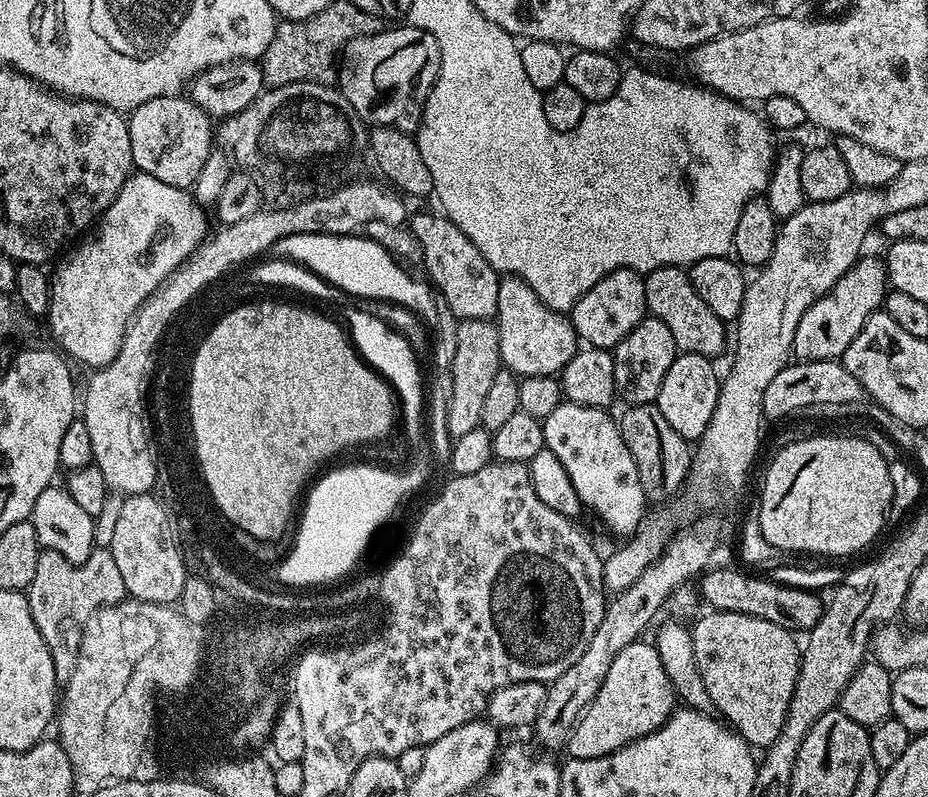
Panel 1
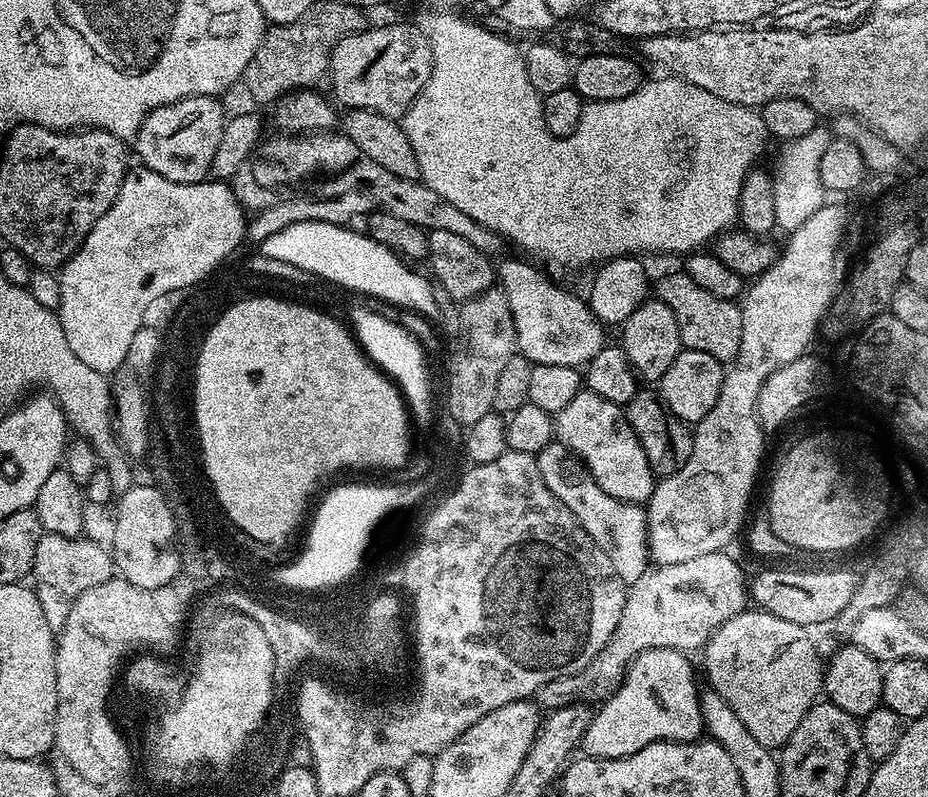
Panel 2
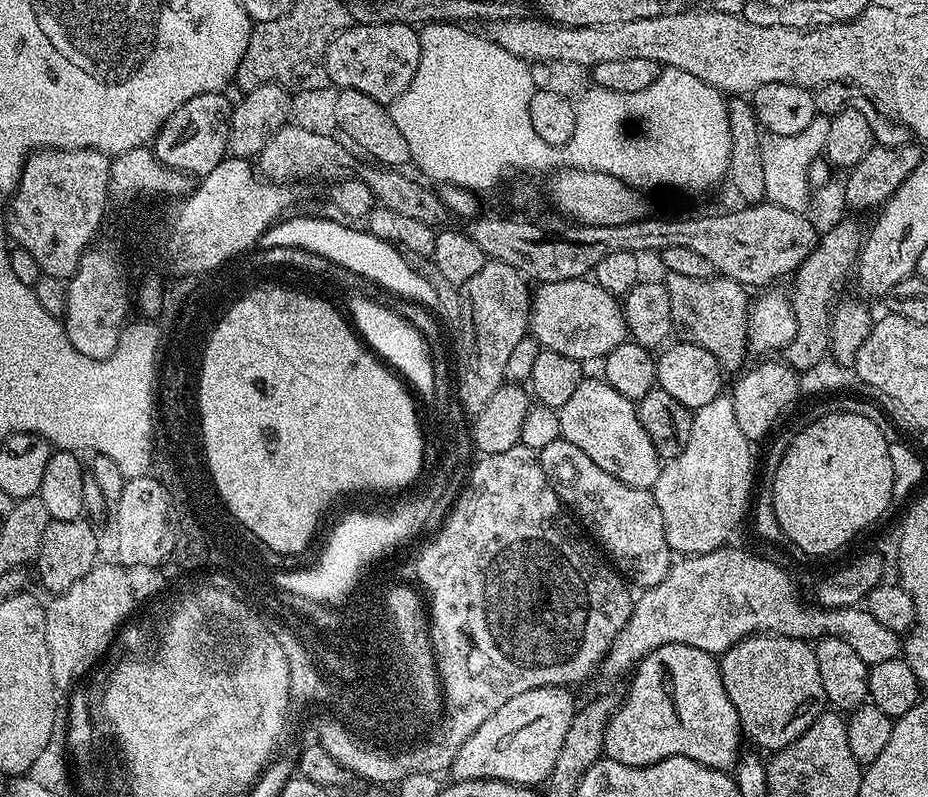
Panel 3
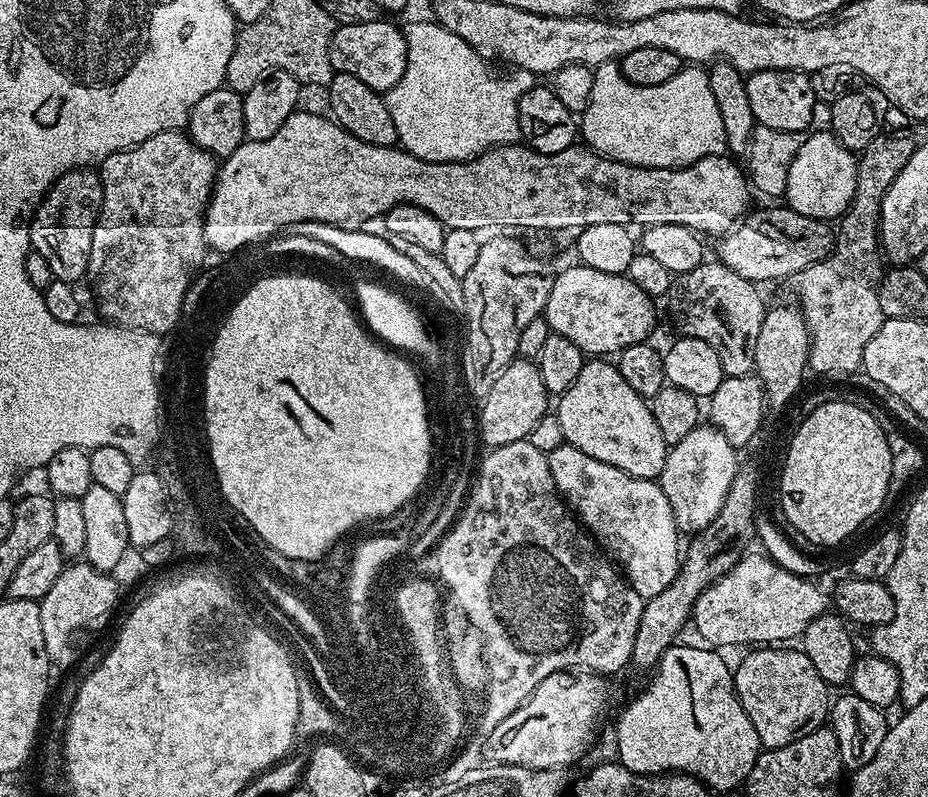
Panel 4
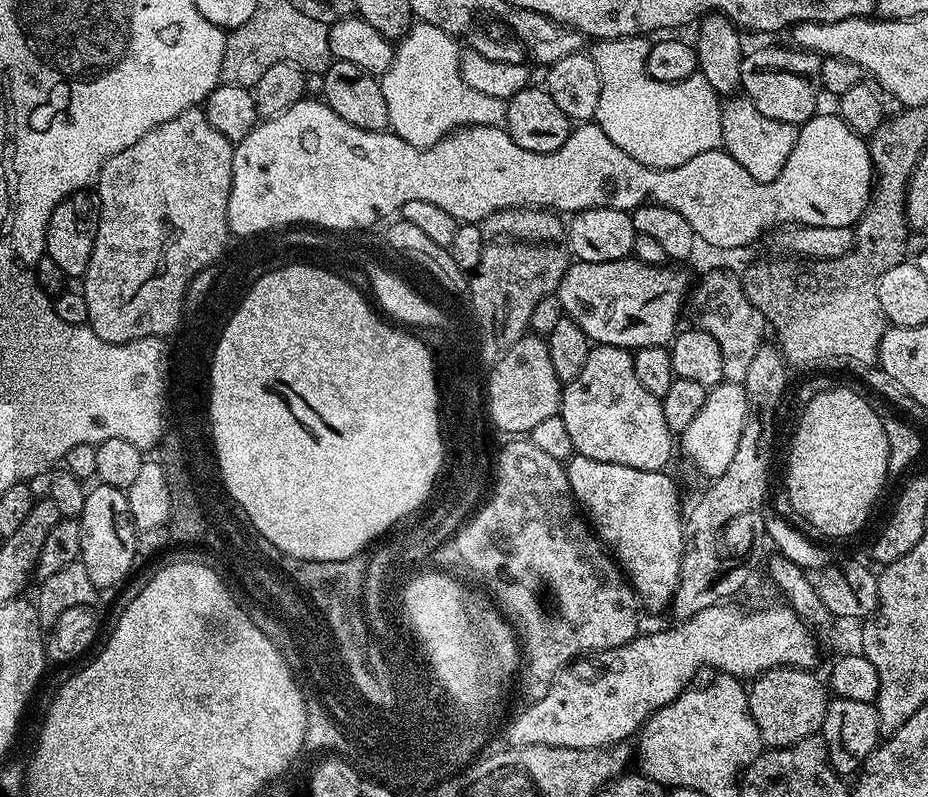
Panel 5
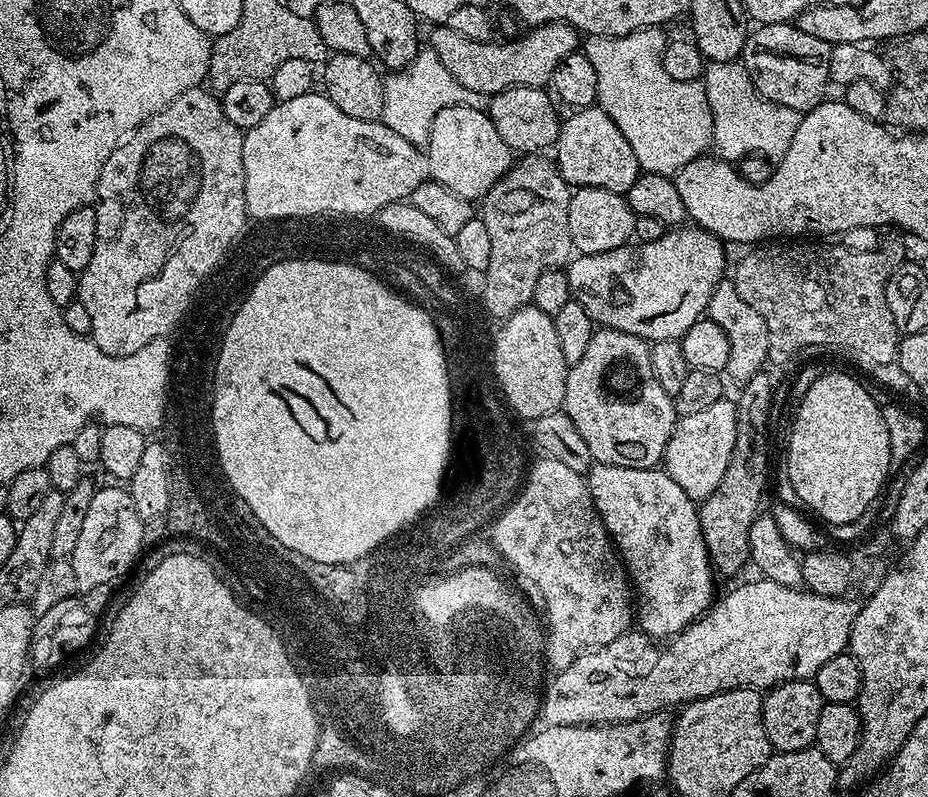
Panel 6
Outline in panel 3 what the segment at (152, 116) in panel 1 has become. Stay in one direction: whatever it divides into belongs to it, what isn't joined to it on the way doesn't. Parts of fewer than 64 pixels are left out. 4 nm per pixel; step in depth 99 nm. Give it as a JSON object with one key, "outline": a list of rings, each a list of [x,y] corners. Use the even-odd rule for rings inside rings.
{"outline":[[[224,92],[198,94],[198,98],[190,98],[190,102],[178,106],[178,110],[170,114],[154,141],[156,157],[167,168],[176,168],[189,178],[202,178],[226,159],[229,155],[228,120],[233,110],[226,97]]]}

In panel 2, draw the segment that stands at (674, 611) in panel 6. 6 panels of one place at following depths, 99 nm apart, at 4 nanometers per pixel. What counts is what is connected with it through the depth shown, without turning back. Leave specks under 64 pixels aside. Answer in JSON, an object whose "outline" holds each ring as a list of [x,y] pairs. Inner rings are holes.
{"outline":[[[559,442],[548,444],[535,458],[542,482],[550,486],[550,494],[554,494],[554,498],[558,498],[558,502],[562,502],[570,514],[574,514],[582,530],[586,530],[602,554],[610,558],[618,578],[628,586],[641,580],[650,568],[647,511],[639,504],[628,504],[606,494],[606,490],[596,485],[580,457],[573,456],[572,451]]]}

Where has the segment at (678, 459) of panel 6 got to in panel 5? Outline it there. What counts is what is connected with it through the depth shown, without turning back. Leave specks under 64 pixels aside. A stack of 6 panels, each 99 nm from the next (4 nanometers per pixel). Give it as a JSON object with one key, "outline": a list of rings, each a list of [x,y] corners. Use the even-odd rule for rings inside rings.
{"outline":[[[727,382],[718,384],[709,391],[706,406],[702,406],[702,410],[698,410],[694,422],[690,422],[690,426],[686,426],[686,430],[679,433],[679,447],[680,444],[684,447],[685,454],[700,467],[702,475],[708,476],[707,478],[715,478],[722,475],[726,466],[730,466],[730,462],[734,458],[734,450],[738,450],[738,438],[742,438],[742,426],[746,422],[746,410],[747,398],[743,384],[729,384]]]}

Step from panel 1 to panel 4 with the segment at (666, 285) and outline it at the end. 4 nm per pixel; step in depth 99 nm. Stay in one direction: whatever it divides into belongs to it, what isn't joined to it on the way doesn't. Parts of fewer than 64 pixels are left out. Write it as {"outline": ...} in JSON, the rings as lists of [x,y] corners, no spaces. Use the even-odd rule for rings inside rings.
{"outline":[[[708,258],[704,263],[694,266],[694,270],[679,273],[668,288],[666,303],[672,320],[676,323],[677,333],[690,338],[702,338],[718,354],[718,362],[722,362],[725,376],[753,375],[755,366],[754,350],[758,334],[761,333],[766,303],[753,281],[742,278],[742,274],[734,274],[730,266],[720,263],[719,259]]]}

